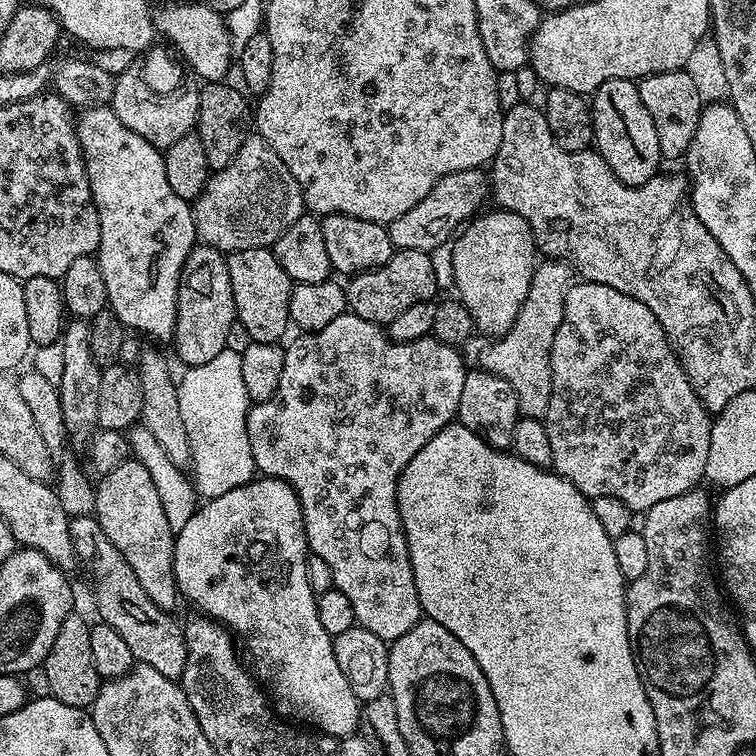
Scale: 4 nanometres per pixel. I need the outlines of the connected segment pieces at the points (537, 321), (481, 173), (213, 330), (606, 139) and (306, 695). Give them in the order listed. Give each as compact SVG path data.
M555 258L537 263L530 290L526 294L526 302L522 302L522 310L518 310L514 326L510 326L510 330L506 330L504 336L495 337L488 342L480 352L479 367L490 374L506 378L506 382L514 386L514 394L518 394L518 410L521 417L529 416L535 420L543 420L544 415L550 410L550 354L554 346L554 334L558 334L558 326L562 326L566 294L570 294L573 282L574 269L571 263Z
M471 168L446 174L446 178L438 181L434 190L430 190L430 194L426 194L418 206L406 210L406 214L401 214L387 225L390 242L397 250L418 250L431 254L438 246L449 243L465 227L466 222L485 207L484 199L487 201L489 196L490 176L487 171Z
M197 243L196 247L190 250L190 254L180 271L176 325L170 337L170 344L176 347L176 356L181 360L181 365L190 368L202 366L202 362L210 362L210 358L222 354L222 350L226 348L226 333L230 330L230 326L235 323L237 323L237 319L234 290L230 286L230 270L225 253L208 244Z
M611 80L610 82L602 82L602 86L591 93L590 107L592 109L592 139L594 141L595 151L599 152L600 157L606 162L606 166L610 166L610 170L614 170L614 174L617 178L624 184L638 186L639 184L650 182L650 178L657 176L661 171L660 164L662 165L660 147L658 146L658 130L654 130L654 118L650 118L650 110L646 110L646 106L642 106L639 87L630 80Z
M264 474L259 478L253 478L250 483L238 486L236 490L230 490L227 494L222 494L213 500L204 500L197 507L196 513L190 518L190 522L186 522L186 526L182 526L182 530L175 533L175 537L174 578L179 595L183 599L185 596L196 607L196 610L209 616L211 620L218 621L229 632L238 637L243 651L245 653L248 651L252 655L253 664L250 664L250 668L255 679L267 689L271 699L277 705L280 703L290 715L305 720L305 722L300 722L319 730L325 736L353 735L360 726L362 701L356 697L354 690L350 690L350 682L346 682L346 674L342 674L342 666L338 666L338 662L334 658L334 646L332 645L334 638L330 634L326 634L326 630L322 630L322 622L318 622L318 610L314 607L314 593L306 578L306 562L310 553L308 551L308 539L304 533L304 515L302 514L300 499L295 490L285 480L278 479L275 474Z

